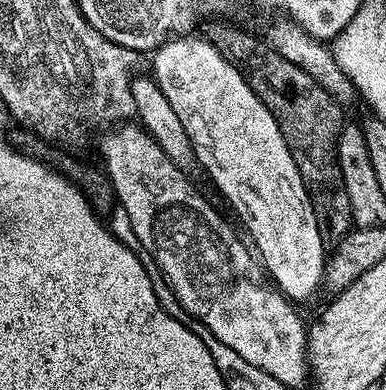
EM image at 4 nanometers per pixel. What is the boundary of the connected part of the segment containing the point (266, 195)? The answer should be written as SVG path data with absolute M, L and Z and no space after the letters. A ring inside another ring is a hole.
M201 36L175 37L168 37L154 51L155 59L151 66L155 69L155 83L161 88L165 100L169 100L173 112L177 112L181 128L185 128L189 140L195 146L196 163L201 170L203 166L204 172L211 177L212 184L227 197L228 204L243 221L248 234L246 237L253 243L254 253L264 271L288 298L302 304L306 298L311 298L318 292L319 285L324 285L325 247L317 228L317 216L307 195L307 185L301 180L301 172L297 172L297 164L285 144L285 136L281 136L281 128L277 120L273 120L269 108L265 108L265 104L257 100L253 88L245 84L241 72L237 72L237 68L233 68L233 64L229 64L225 56L213 48L213 44Z

